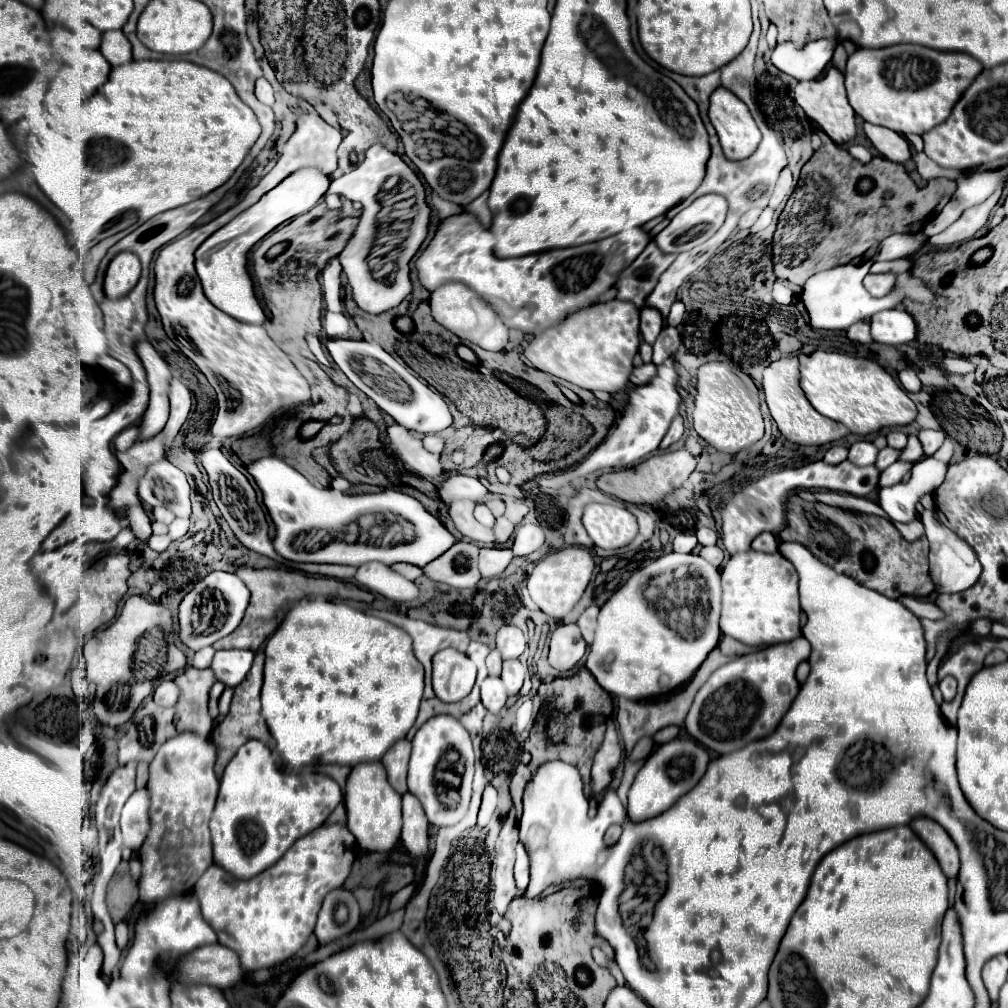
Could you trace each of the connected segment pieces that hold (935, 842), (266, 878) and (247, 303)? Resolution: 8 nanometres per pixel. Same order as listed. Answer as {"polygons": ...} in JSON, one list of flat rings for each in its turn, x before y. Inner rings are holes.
{"polygons":[[[916,817,910,821,910,827,918,833,918,837,930,847,930,851,936,855,942,871,946,877,956,877,960,869,958,861,958,849,954,841,948,837,948,833,932,819,928,817]],[[340,825,318,827,312,835,296,841,280,861,252,879,240,881,222,867,210,865,196,881,194,893,200,899,204,919,214,927,220,943,236,951,246,971,272,967,304,947,314,933,324,895,346,881,356,851,356,839,348,829]],[[302,167,294,173,290,173,282,183,278,183,274,189,264,193,258,203,244,209,240,215,236,215,230,223,220,227,216,233,212,233,196,251,196,271,202,281,206,297,224,313,228,313,234,319,240,319,244,323,262,325,266,321,266,315,254,295,252,279,246,269,246,255,252,249,254,243,258,243,264,235,268,235,272,229,276,229,280,223,302,215,310,211,322,195,328,191,330,177,320,171,318,167]]]}

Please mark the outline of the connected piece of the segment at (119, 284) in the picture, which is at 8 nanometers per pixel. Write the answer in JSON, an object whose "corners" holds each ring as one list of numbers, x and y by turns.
{"corners":[[128,251,118,253,108,265,104,279,104,295,110,299,122,299,134,289,138,277,140,277,140,259]]}

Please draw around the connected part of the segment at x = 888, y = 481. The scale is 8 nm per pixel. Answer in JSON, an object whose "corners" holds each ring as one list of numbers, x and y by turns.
{"corners":[[894,461,890,467,886,467,880,473,880,487,888,487,888,485,894,485,894,483,900,483,904,477,910,475,914,465,916,463,912,463,912,461]]}

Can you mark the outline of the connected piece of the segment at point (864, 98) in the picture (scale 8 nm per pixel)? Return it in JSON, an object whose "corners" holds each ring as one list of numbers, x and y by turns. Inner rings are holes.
{"corners":[[892,45,884,49,858,49,850,55,848,65,848,101,852,109,868,123,876,123,882,127,888,127,896,133,926,133,934,125,940,125,948,113,952,111,952,105,962,97,964,89,976,79,976,75,982,71,980,61,976,61,972,55,966,53,940,53,936,49,928,49,922,45]]}

